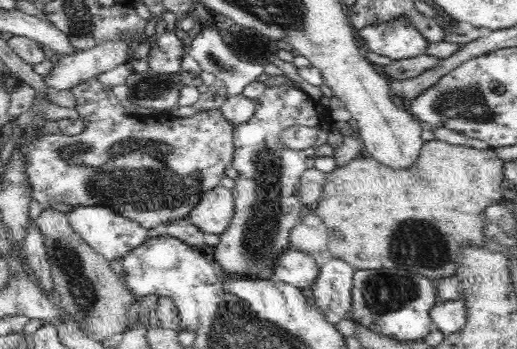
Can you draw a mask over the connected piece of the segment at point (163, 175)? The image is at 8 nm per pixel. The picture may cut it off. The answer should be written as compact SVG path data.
M96 76L80 82L78 85L69 89L76 100L75 110L79 113L81 119L86 124L86 129L78 135L64 135L62 133L40 134L35 140L32 140L24 149L25 167L29 183L32 185L32 197L36 199L41 207L48 208L56 203L66 203L66 205L104 205L121 212L122 216L128 217L147 230L152 229L160 224L169 224L172 222L186 222L188 215L196 204L200 201L202 193L208 192L214 187L220 186L222 177L226 177L226 169L232 165L232 157L234 157L234 124L228 122L224 118L224 114L219 109L208 109L198 111L191 117L178 118L173 115L128 115L124 113L124 108L120 104L120 100L116 98L111 87L104 86L98 81Z

